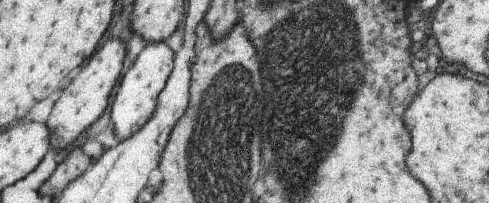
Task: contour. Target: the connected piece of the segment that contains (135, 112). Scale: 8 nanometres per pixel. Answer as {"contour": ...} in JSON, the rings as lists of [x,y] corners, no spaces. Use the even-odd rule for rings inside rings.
{"contour":[[[148,44],[145,52],[139,56],[139,60],[124,75],[123,81],[115,97],[112,106],[111,125],[119,138],[129,140],[141,132],[154,119],[155,112],[159,110],[159,103],[167,83],[176,67],[175,50],[167,44]]]}

